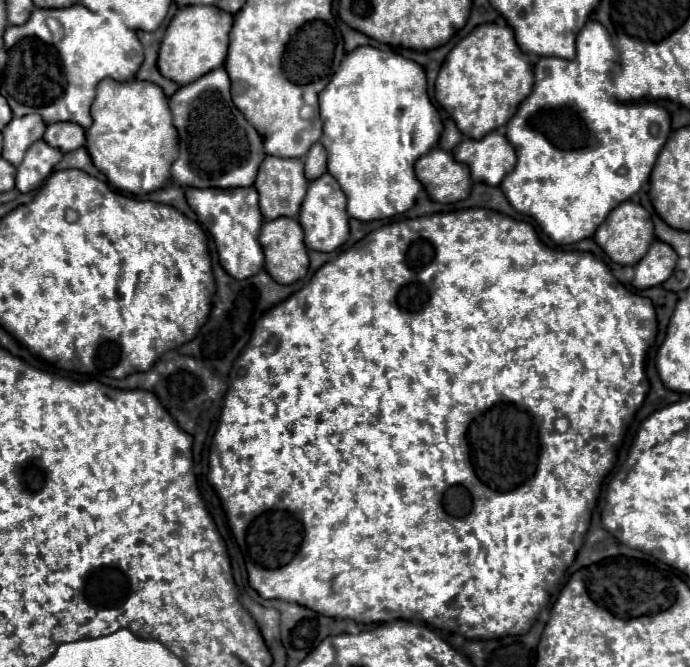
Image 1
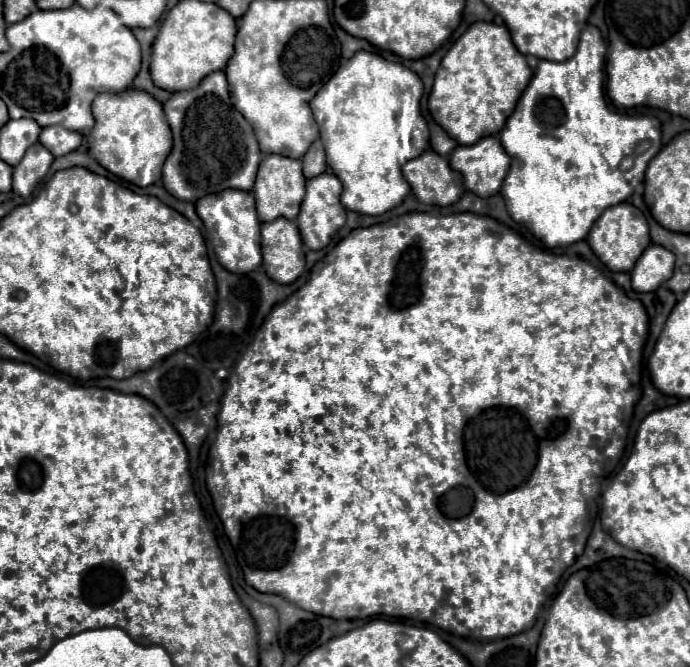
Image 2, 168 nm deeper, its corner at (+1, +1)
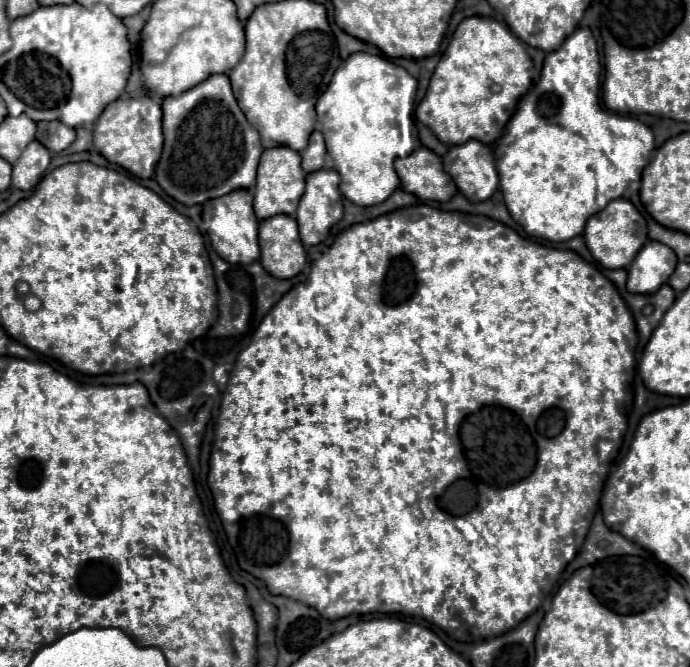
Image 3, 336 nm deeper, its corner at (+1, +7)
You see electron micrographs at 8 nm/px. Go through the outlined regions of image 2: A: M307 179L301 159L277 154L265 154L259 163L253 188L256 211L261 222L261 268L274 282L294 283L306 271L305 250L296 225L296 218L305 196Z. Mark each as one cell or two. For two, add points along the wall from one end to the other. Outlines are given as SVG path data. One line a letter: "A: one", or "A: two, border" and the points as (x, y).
A: two, border (294, 220), (278, 216), (273, 220), (261, 222)

